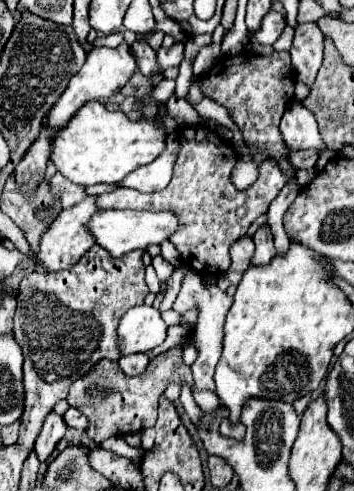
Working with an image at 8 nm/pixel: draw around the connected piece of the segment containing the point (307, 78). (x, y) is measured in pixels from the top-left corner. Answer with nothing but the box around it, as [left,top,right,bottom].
[289,22,323,86]

